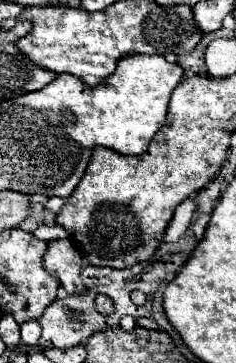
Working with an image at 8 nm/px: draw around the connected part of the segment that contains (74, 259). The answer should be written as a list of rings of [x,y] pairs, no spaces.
[[[59,238],[59,240],[51,240],[47,244],[49,244],[49,248],[43,256],[45,270],[51,276],[55,276],[67,292],[73,294],[73,292],[85,290],[83,282],[79,278],[83,256],[81,256],[79,248],[75,246],[75,242],[71,238]]]

